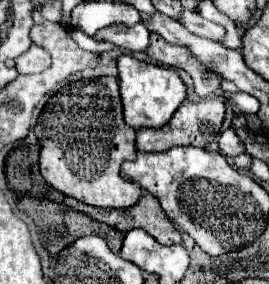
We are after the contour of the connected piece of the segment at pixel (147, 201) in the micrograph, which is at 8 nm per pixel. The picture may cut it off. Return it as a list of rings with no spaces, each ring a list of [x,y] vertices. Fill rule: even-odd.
[[[144,194],[134,206],[128,210],[100,210],[96,206],[88,206],[76,198],[64,198],[64,204],[72,210],[84,212],[90,218],[104,222],[120,232],[128,232],[132,228],[142,228],[150,236],[154,236],[160,244],[178,244],[180,232],[174,228],[172,220],[164,214],[158,200],[152,194]]]

